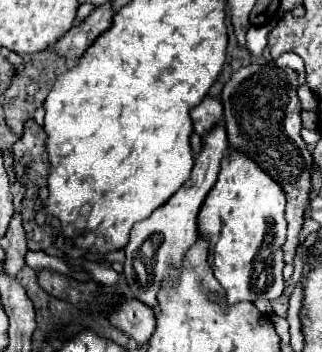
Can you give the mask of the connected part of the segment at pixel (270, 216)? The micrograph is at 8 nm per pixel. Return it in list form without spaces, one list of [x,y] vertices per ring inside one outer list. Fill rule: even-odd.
[[[231,149],[221,161],[219,179],[209,191],[205,203],[201,205],[197,231],[199,237],[209,243],[209,263],[213,269],[215,279],[225,289],[225,303],[239,303],[239,301],[257,301],[267,299],[273,301],[283,293],[283,251],[281,245],[285,243],[285,193],[283,189],[265,175],[251,159]]]

